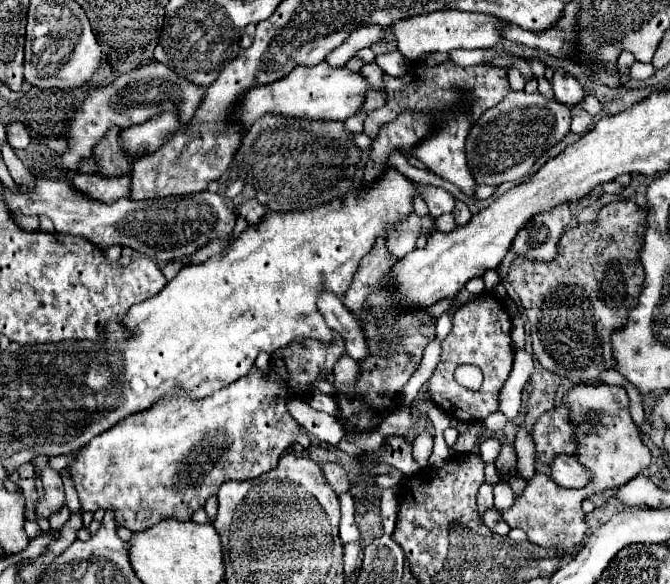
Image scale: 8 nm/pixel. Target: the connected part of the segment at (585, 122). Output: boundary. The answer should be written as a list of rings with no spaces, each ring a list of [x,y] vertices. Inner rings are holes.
[[[581,107],[571,109],[571,131],[573,133],[577,133],[577,135],[585,133],[589,129],[591,121],[593,121],[593,117],[589,113],[585,113]]]

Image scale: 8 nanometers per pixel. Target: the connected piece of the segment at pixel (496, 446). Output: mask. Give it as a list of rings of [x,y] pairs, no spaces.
[[[491,437],[491,439],[485,439],[485,441],[481,443],[479,455],[481,455],[481,459],[483,459],[485,463],[495,463],[499,451],[501,451],[501,439]]]

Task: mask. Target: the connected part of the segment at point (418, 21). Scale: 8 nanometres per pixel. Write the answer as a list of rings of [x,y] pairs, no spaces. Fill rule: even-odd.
[[[433,11],[429,15],[405,17],[399,23],[389,25],[387,29],[393,33],[397,41],[397,49],[407,59],[417,59],[421,53],[433,51],[453,51],[453,49],[489,49],[501,41],[501,27],[505,21],[497,17],[489,17],[483,13],[465,13],[465,11]]]

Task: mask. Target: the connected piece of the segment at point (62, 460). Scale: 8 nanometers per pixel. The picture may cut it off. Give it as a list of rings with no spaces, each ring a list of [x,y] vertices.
[[[75,454],[50,457],[48,465],[57,472],[60,472],[62,469],[67,468],[73,462],[74,458]]]

